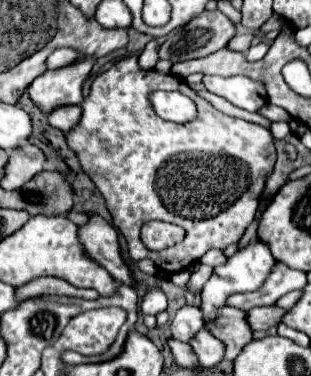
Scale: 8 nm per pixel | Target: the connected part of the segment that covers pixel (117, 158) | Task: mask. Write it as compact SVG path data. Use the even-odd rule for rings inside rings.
M136 55L114 63L108 71L100 73L92 81L90 95L82 101L82 117L76 129L68 131L66 141L76 151L82 169L90 175L106 199L114 225L128 241L130 257L134 261L152 259L164 275L174 275L182 269L188 269L188 265L198 261L208 249L224 249L230 243L236 243L252 223L266 177L272 173L276 163L276 147L268 129L220 113L208 101L198 97L184 79L140 69ZM154 89L180 91L192 97L198 109L196 117L188 123L172 123L160 119L156 113L152 113L152 105L148 101L148 95ZM152 219L180 225L186 231L184 241L164 251L148 251L138 235L140 227Z

